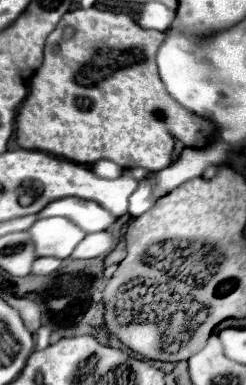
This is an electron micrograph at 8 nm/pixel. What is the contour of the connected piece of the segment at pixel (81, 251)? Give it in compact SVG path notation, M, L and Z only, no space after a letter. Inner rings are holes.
M110 231L102 233L90 233L86 239L76 247L72 253L72 259L92 259L100 255L108 255L118 245L118 239Z

